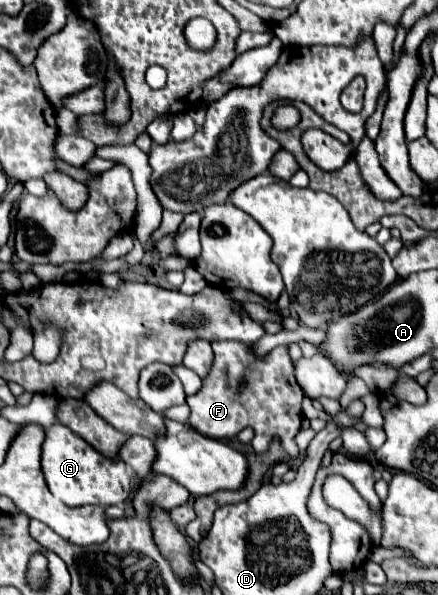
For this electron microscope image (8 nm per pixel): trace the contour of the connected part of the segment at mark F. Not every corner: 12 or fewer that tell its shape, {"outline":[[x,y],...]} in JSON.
{"outline":[[214,342],[190,426],[214,438],[254,428],[292,458],[304,392],[288,346]]}

